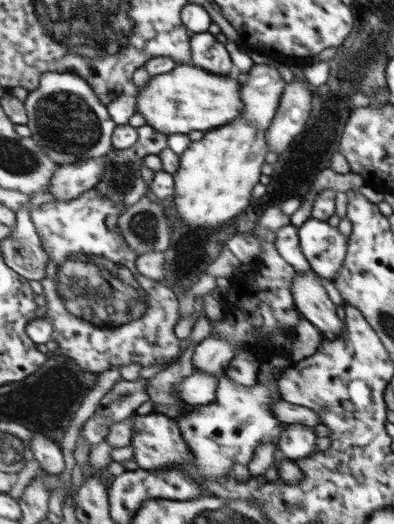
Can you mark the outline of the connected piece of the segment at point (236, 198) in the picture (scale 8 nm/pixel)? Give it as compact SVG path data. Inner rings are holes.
M255 64L249 73L241 75L242 101L246 110L242 116L227 125L205 132L204 136L195 142L190 142L188 148L180 156L180 168L174 173L175 195L174 207L180 217L193 227L219 227L225 221L237 217L245 207L249 207L251 197L257 184L261 183L261 167L267 157L267 131L272 125L277 112L280 111L281 100L284 97L285 79L279 69L268 64Z

